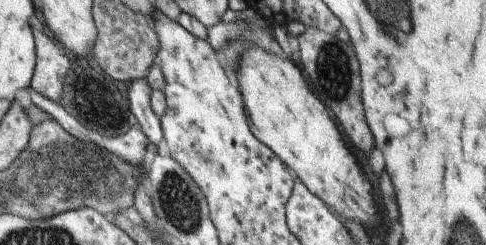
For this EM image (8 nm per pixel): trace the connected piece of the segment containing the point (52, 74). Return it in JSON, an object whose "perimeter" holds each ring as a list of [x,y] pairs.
{"perimeter":[[[31,29],[35,52],[35,65],[29,80],[29,88],[52,102],[58,102],[64,84],[66,70],[70,66],[62,48],[52,42],[44,32]]]}

